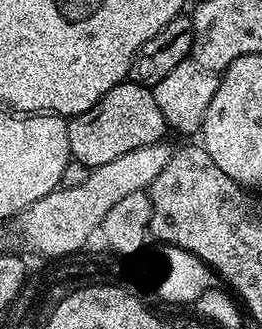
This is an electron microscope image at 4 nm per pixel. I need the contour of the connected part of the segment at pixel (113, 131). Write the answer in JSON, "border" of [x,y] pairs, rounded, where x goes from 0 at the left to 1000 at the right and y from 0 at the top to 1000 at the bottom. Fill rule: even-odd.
{"border":[[[496,243],[450,249],[427,274],[401,280],[401,292],[385,292],[385,304],[370,304],[370,316],[355,316],[355,328],[340,328],[340,340],[282,350],[256,371],[271,477],[282,489],[324,498],[336,511],[416,498],[416,486],[447,486],[447,462],[454,462],[454,474],[477,474],[477,462],[508,462],[523,450],[618,435],[630,419],[622,404],[641,404],[641,395],[634,356],[599,322],[580,277],[565,264]]]}

